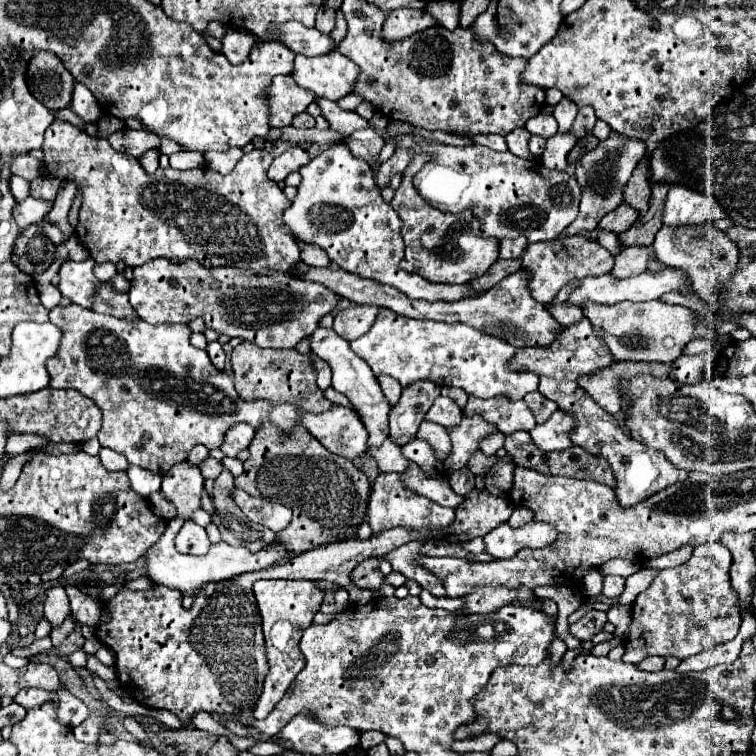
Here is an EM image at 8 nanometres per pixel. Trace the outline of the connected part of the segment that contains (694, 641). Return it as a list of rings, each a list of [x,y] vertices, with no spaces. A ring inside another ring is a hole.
[[[705,543],[695,547],[687,563],[663,569],[633,603],[633,619],[625,635],[625,653],[621,659],[633,665],[651,655],[671,655],[683,661],[735,639],[741,627],[741,609],[739,595],[731,587],[729,567],[729,549],[719,543]]]

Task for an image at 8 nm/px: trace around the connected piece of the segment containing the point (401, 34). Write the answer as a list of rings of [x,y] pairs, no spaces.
[[[395,9],[389,13],[385,27],[383,27],[383,39],[395,41],[405,39],[417,31],[425,31],[429,27],[437,25],[437,21],[431,17],[425,9]]]

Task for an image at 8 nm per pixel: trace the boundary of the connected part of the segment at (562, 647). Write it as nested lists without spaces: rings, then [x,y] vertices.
[[[555,637],[553,641],[551,641],[551,661],[553,663],[559,663],[559,659],[563,657],[563,653],[567,651],[567,645],[565,645],[565,641],[561,641],[559,637]]]

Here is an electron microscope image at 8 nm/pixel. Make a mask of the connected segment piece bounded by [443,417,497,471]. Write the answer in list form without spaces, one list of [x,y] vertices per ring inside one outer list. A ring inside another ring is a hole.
[[[463,417],[463,421],[457,427],[449,429],[453,449],[445,459],[443,467],[447,471],[463,469],[469,463],[469,457],[479,449],[479,441],[493,431],[497,429],[493,425],[487,425],[483,417]]]

